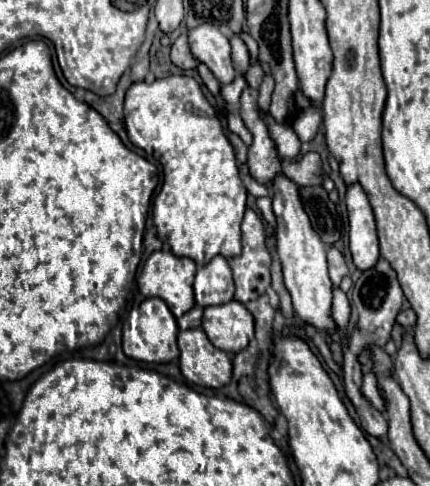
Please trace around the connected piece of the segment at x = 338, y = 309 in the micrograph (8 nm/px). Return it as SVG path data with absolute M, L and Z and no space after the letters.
M337 287L333 293L333 319L337 323L339 329L345 329L349 325L349 317L351 317L351 305L347 295Z

